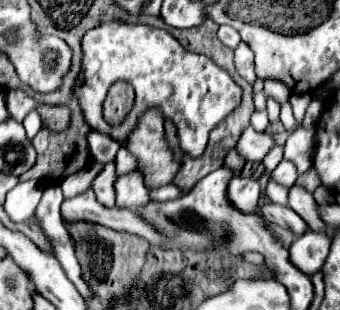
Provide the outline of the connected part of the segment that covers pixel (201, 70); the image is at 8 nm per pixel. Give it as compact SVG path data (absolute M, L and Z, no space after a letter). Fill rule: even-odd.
M110 21L88 31L84 35L82 49L82 73L78 75L74 89L86 123L94 131L110 135L122 147L126 145L128 135L136 129L138 119L148 109L158 109L166 121L176 125L182 151L192 157L202 155L208 143L208 133L240 103L242 89L234 83L234 79L206 55L186 51L166 29ZM118 79L132 83L136 101L128 119L120 127L110 127L102 117L102 103L110 85ZM96 103L100 103L100 111L96 111Z

